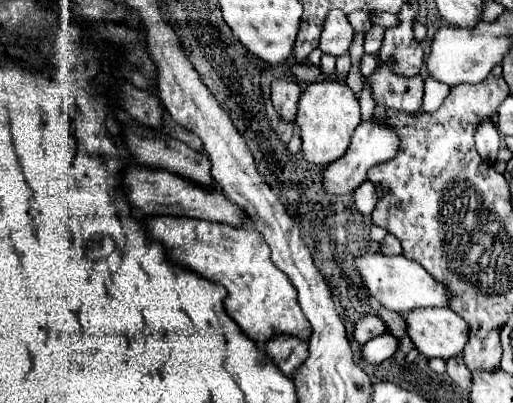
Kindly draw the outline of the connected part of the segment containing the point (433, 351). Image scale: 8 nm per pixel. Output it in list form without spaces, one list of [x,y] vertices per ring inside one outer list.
[[[450,308],[414,310],[406,316],[408,336],[426,358],[458,358],[470,336],[470,326]]]

